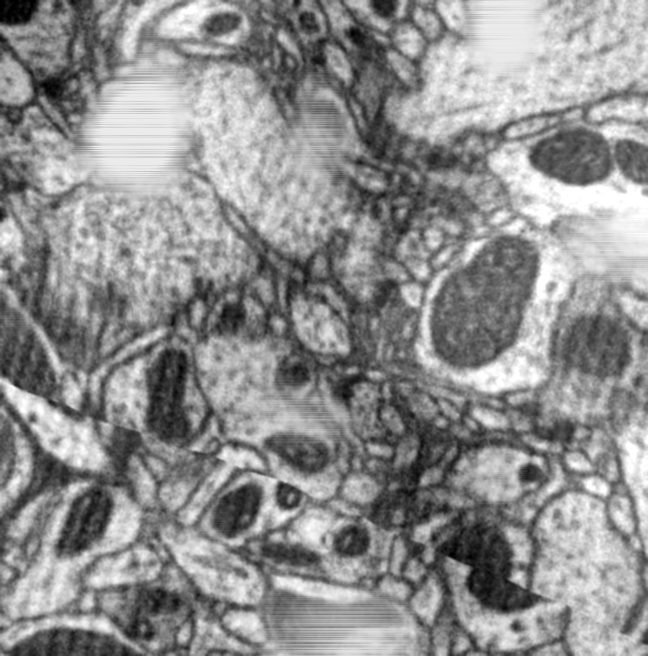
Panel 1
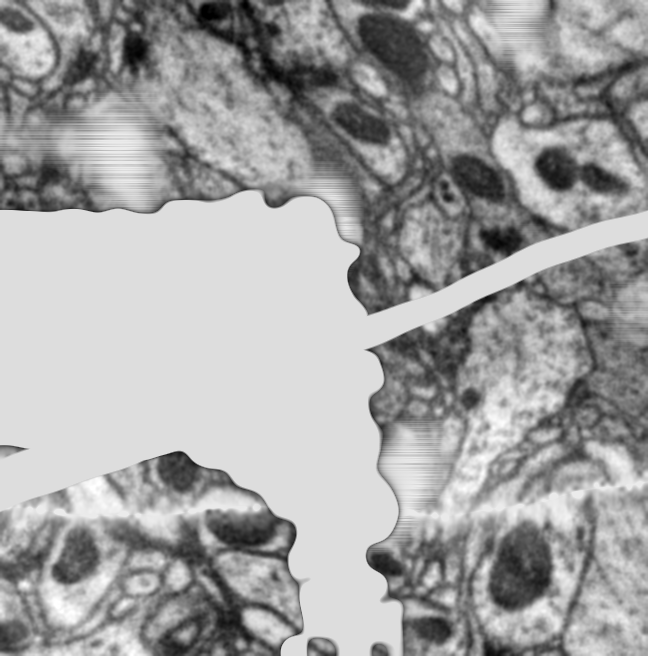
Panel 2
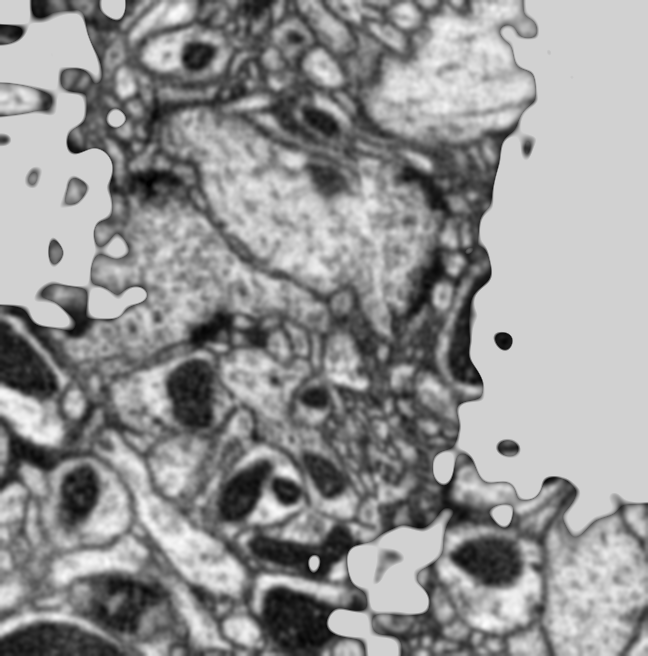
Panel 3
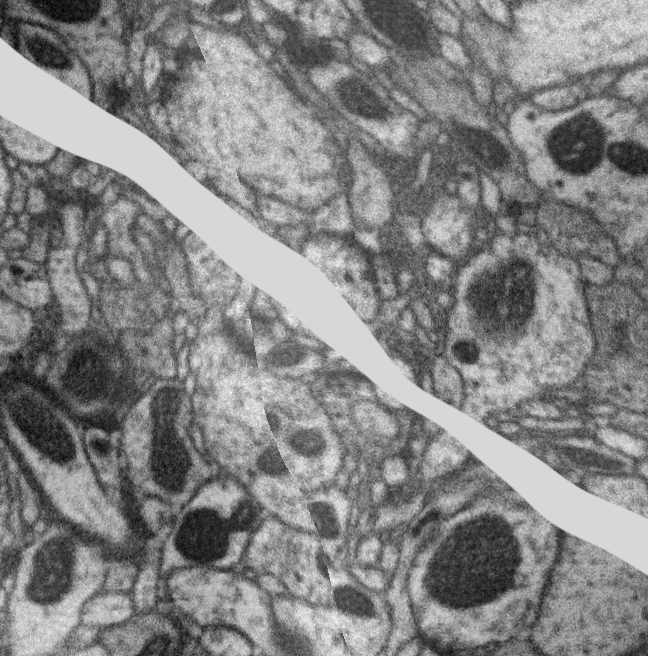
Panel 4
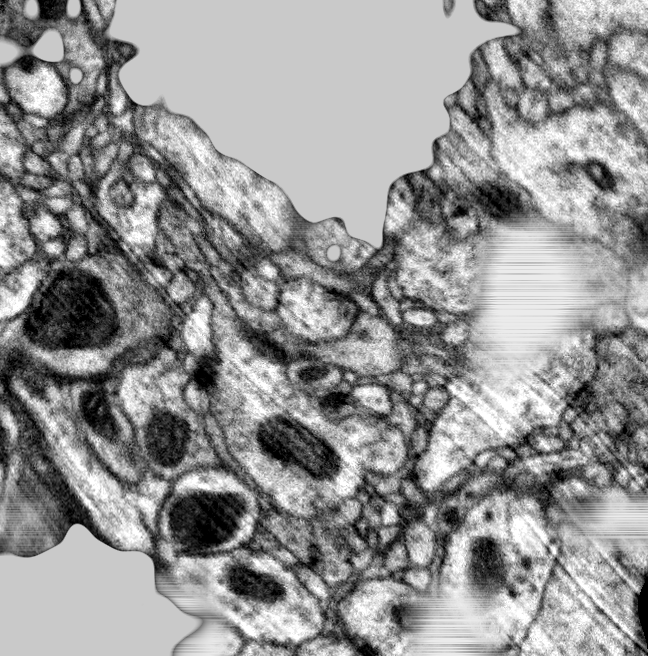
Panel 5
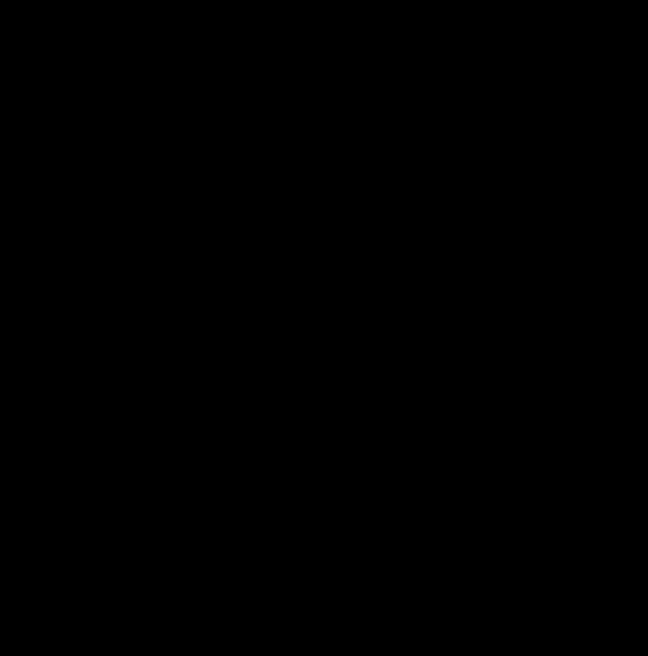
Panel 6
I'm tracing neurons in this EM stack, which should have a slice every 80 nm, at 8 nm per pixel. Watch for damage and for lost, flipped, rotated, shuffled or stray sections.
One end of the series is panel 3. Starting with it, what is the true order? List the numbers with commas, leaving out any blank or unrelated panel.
3, 1, 4, 2, 5

